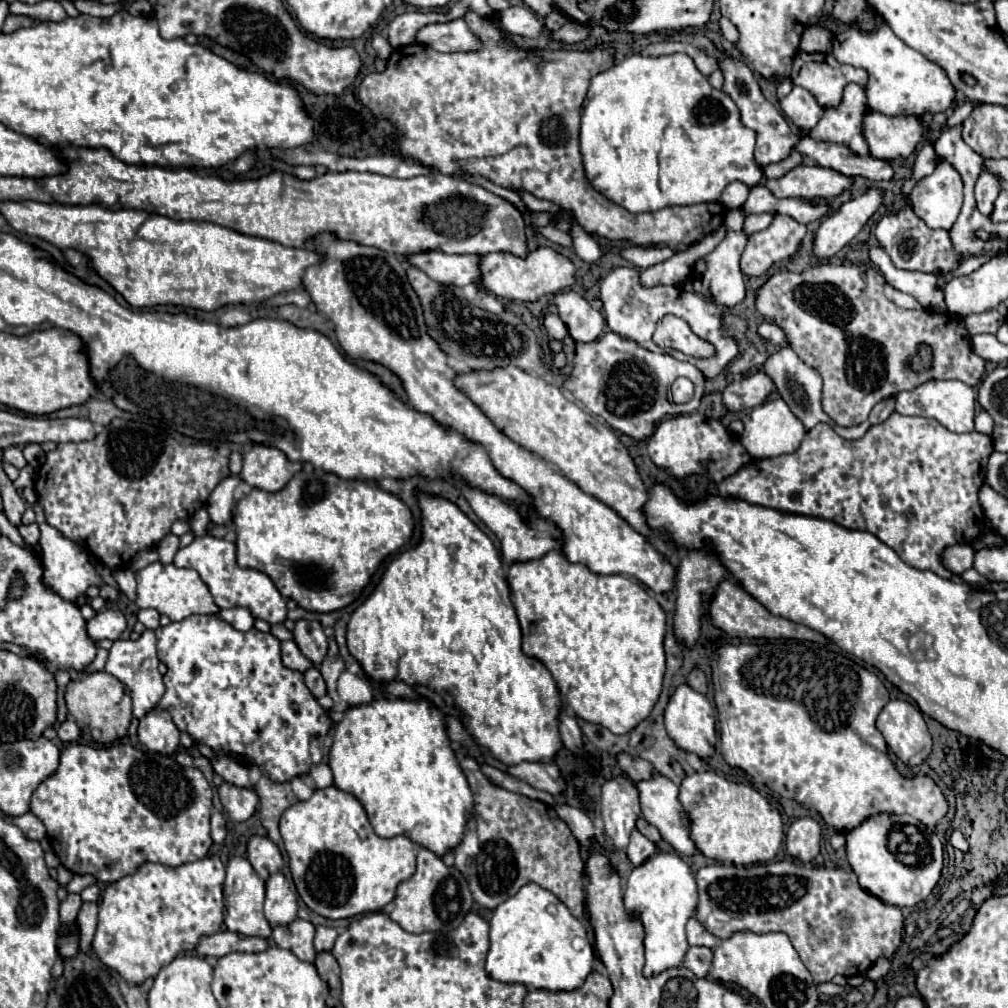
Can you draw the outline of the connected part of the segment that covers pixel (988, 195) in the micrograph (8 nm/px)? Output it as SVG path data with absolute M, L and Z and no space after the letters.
M983 172L979 174L977 182L975 182L975 200L977 200L977 210L985 216L991 214L993 210L993 202L995 198L999 196L999 178L989 174L989 172Z

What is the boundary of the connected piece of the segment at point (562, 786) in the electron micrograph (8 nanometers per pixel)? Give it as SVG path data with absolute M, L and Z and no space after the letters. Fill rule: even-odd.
M521 762L519 766L511 766L509 774L527 782L535 790L543 790L553 796L559 796L567 790L567 782L555 762Z

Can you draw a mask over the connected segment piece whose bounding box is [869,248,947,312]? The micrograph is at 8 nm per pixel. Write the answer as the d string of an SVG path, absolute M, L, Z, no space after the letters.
M871 248L869 256L871 256L871 262L879 266L889 286L915 296L919 304L927 310L947 312L947 306L943 300L943 288L937 288L937 280L941 274L927 274L919 270L899 270L893 266L891 258L881 248Z

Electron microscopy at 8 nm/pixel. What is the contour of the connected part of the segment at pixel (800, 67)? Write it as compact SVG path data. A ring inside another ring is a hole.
M799 52L793 62L793 84L809 90L823 108L835 108L843 100L847 84L867 84L869 74L861 68L839 64L831 54Z

